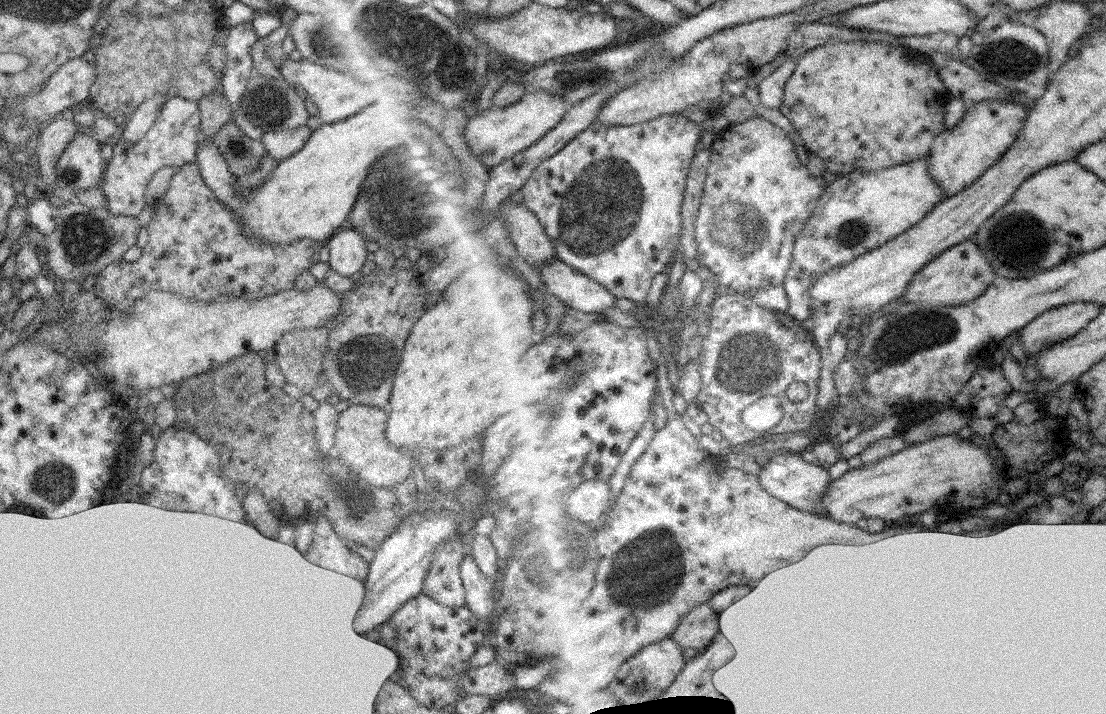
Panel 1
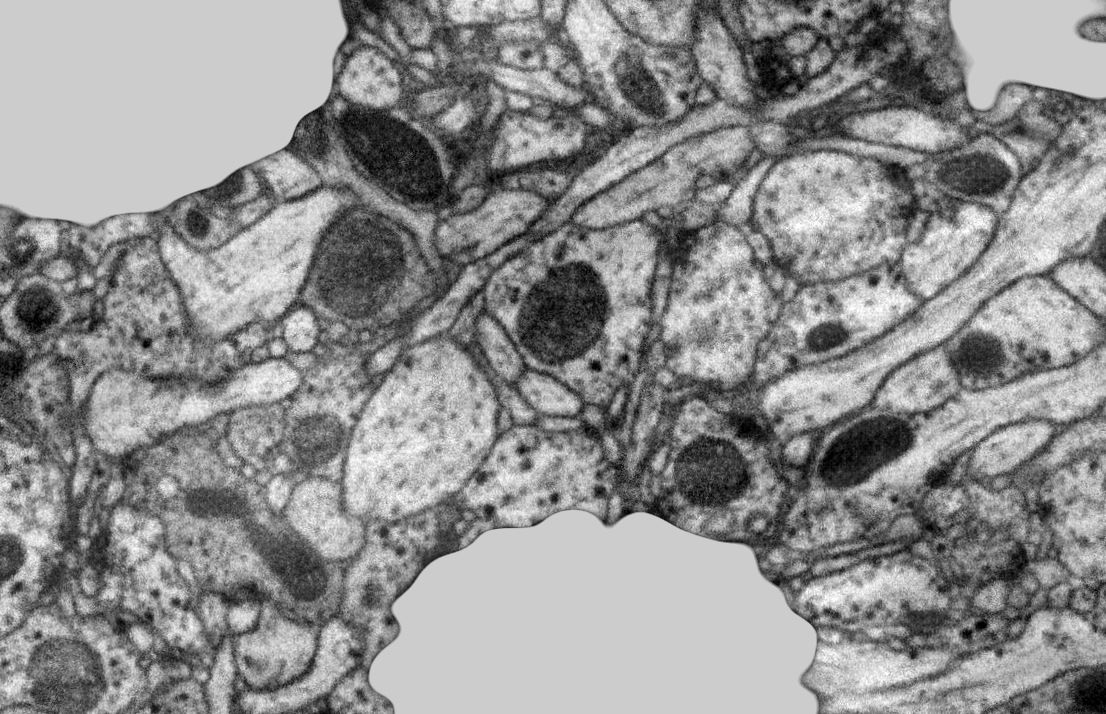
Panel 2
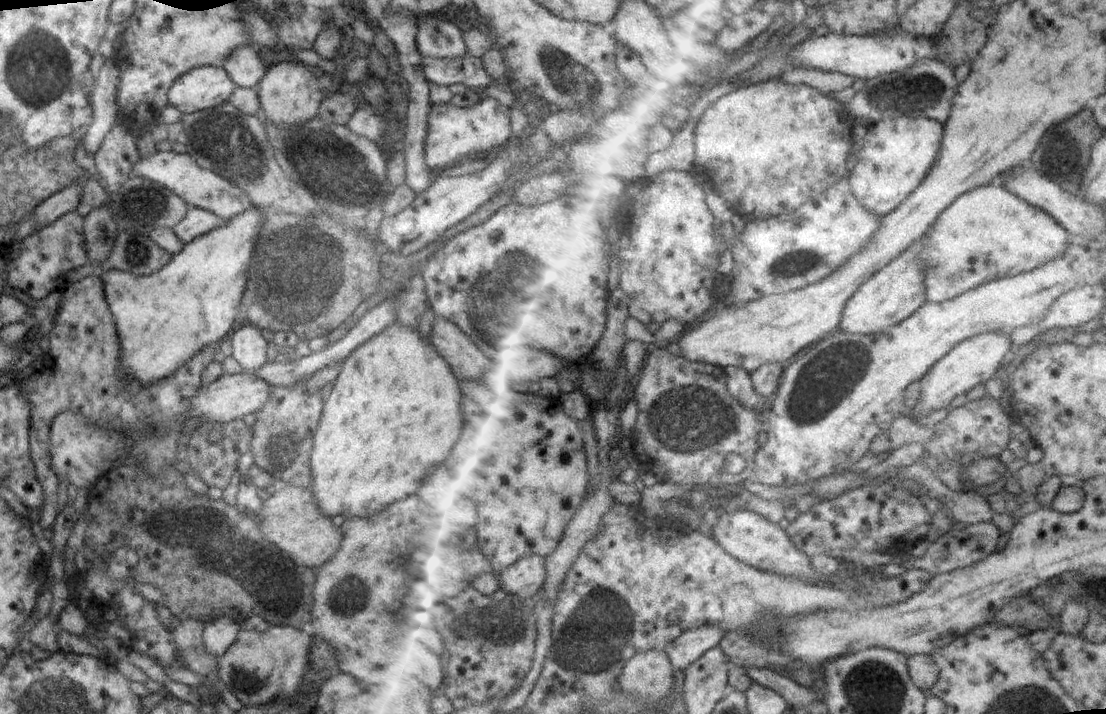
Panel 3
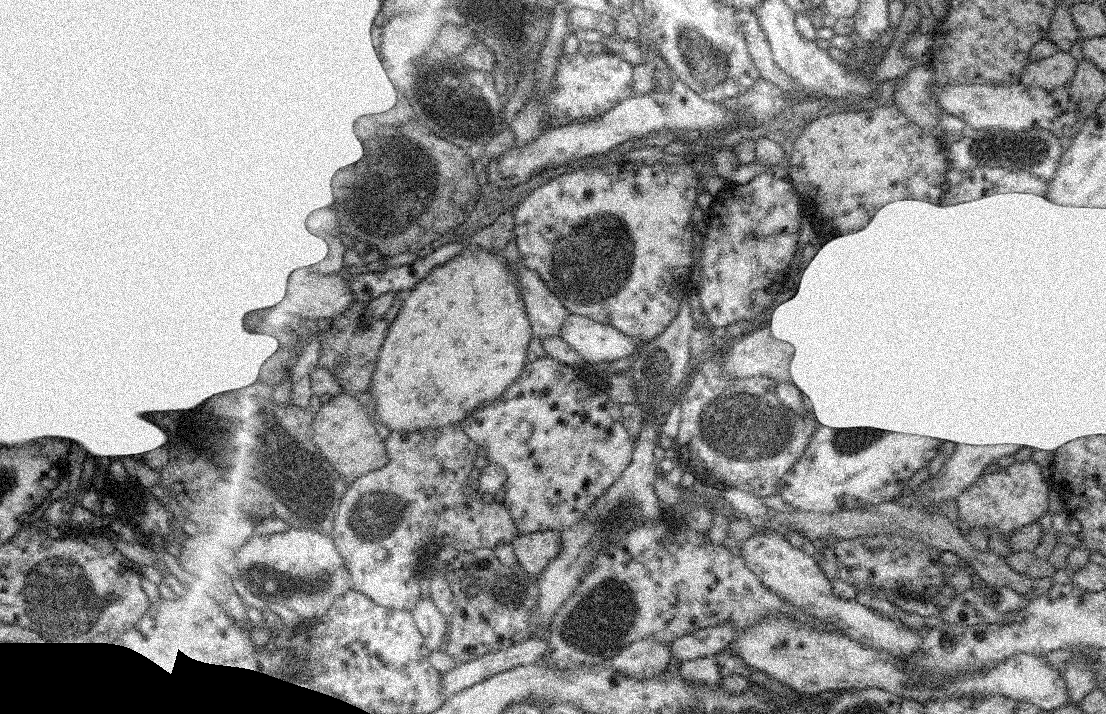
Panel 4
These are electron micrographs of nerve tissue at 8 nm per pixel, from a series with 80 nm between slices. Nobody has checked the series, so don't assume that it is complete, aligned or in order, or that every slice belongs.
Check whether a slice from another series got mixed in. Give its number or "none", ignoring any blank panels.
none

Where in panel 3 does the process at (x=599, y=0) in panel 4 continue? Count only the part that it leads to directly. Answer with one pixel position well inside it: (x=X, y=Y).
(x=436, y=38)

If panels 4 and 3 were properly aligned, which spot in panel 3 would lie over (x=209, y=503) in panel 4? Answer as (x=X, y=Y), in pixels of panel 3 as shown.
(x=180, y=593)

